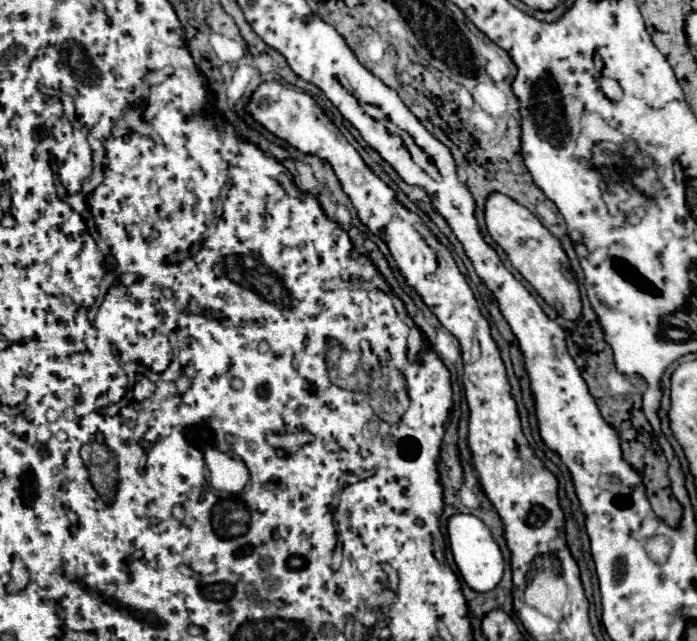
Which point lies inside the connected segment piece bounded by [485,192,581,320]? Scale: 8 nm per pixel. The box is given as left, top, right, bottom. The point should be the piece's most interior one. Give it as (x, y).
(533, 250)

